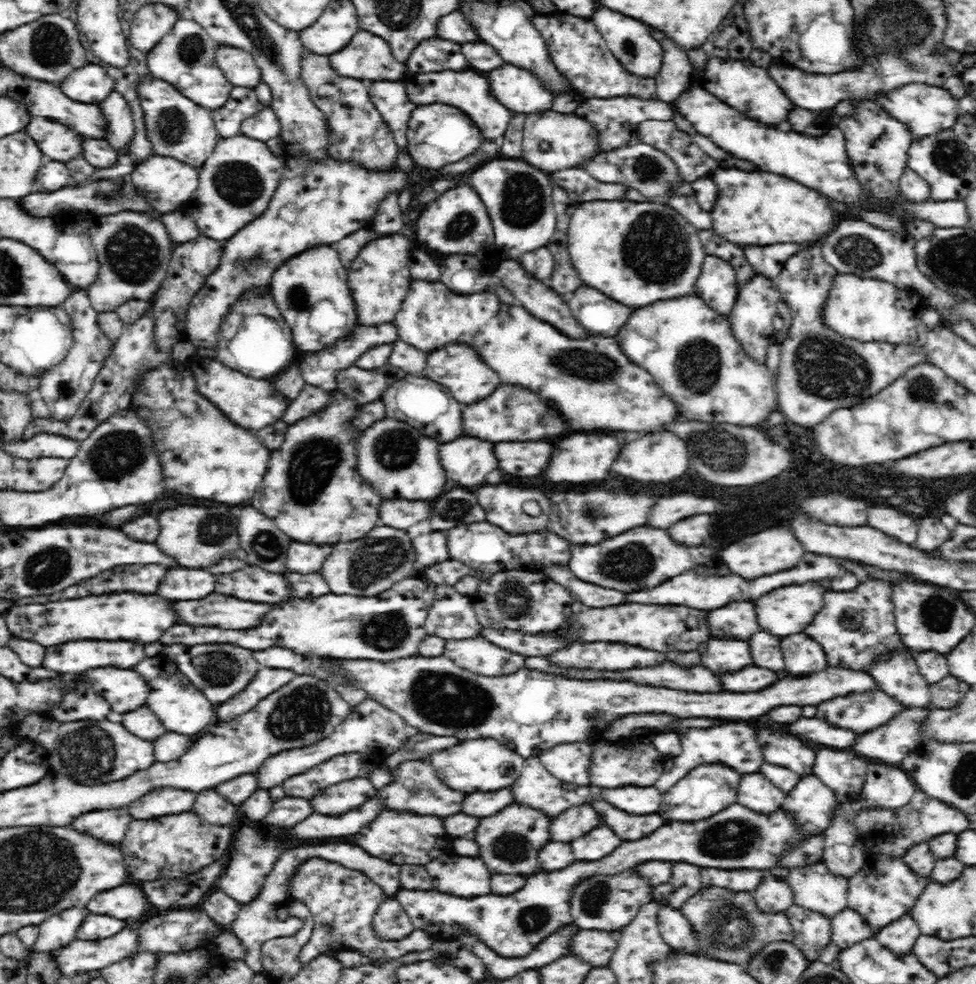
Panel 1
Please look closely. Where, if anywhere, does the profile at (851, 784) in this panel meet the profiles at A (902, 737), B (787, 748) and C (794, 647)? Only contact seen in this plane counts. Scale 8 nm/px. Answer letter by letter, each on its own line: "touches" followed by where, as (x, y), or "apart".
A: touches (856, 755)
B: touches (814, 761)
C: apart

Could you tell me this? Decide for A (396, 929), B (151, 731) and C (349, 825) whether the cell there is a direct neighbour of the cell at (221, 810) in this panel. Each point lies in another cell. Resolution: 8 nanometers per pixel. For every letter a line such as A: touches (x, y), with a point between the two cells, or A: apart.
A: apart
B: apart
C: apart

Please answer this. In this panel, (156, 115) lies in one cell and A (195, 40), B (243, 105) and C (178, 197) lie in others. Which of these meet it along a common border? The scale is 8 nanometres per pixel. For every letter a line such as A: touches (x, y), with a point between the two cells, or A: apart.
A: touches (182, 93)
B: touches (214, 123)
C: touches (177, 160)

